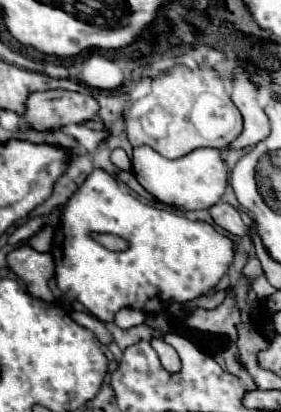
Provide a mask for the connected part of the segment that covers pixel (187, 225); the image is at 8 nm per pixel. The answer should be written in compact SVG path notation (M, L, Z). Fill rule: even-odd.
M93 169L87 181L79 187L77 195L67 201L59 233L63 237L63 245L59 255L61 259L55 261L54 277L57 287L63 293L63 309L69 311L73 301L79 301L103 323L113 321L115 313L123 307L143 313L163 313L171 301L187 303L203 297L219 283L235 257L233 241L227 235L219 233L213 225L205 221L189 221L184 213L173 208L141 203L135 195L123 191L117 179L111 177L105 169ZM93 231L119 235L129 243L129 247L123 253L109 251L91 239Z

